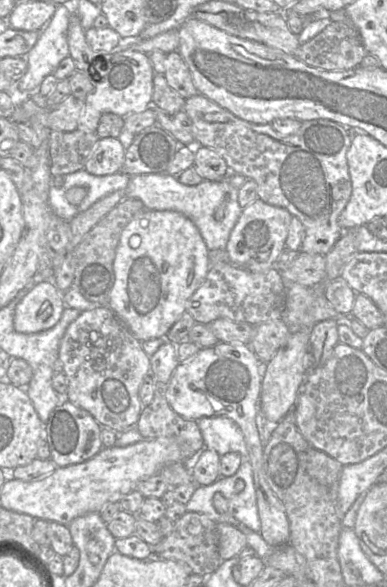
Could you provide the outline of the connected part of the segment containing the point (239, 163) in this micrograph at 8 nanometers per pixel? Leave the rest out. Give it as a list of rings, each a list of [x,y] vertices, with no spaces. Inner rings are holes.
[[[202,94],[186,99],[183,110],[192,122],[192,132],[197,145],[217,152],[227,163],[230,173],[253,179],[257,183],[259,199],[285,208],[301,221],[305,230],[302,252],[326,255],[332,249],[345,232],[339,224],[339,217],[352,193],[347,163],[352,137],[343,125],[327,119],[303,121],[296,134],[282,136],[271,124],[252,124],[242,120]]]

